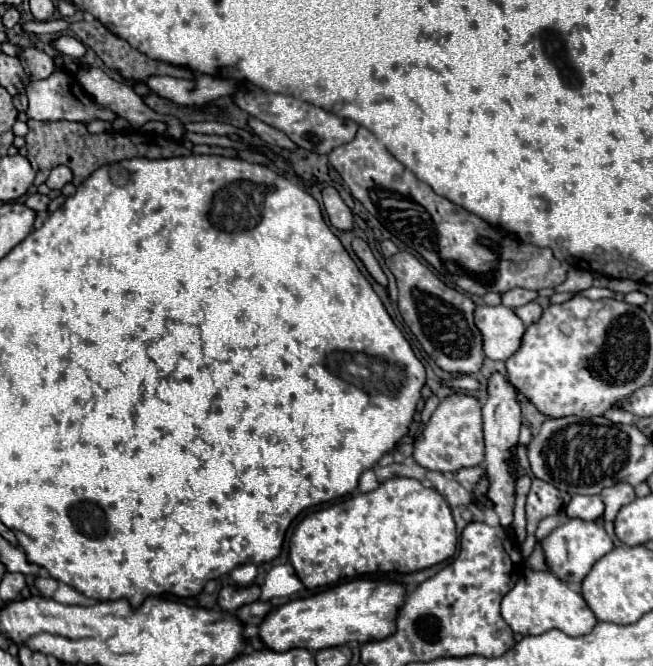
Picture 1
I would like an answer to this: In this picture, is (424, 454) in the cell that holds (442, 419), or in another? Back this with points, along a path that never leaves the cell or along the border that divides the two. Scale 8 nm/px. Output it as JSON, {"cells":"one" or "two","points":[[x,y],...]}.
{"cells":"one","points":[[431,437]]}

